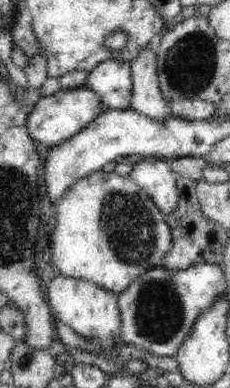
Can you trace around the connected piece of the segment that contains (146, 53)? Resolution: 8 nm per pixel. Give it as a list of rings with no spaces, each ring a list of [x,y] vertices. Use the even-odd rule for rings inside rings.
[[[146,45],[136,59],[131,61],[133,94],[129,109],[145,115],[158,123],[164,123],[171,114],[168,102],[162,96],[158,81],[157,54]]]

